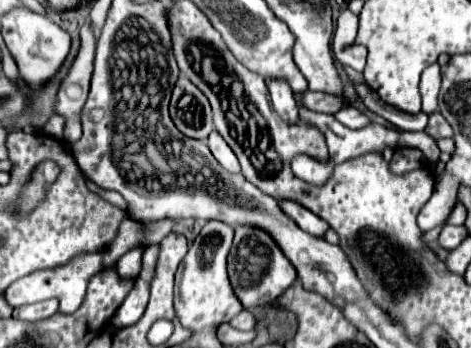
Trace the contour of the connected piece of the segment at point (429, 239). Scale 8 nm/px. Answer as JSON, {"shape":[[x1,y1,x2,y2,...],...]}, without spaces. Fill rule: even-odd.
{"shape":[[447,219,445,223,440,227,436,227,424,234,424,242,427,243,428,247,431,248,438,256,439,259,445,260,449,251,443,251,440,246,437,244,438,237,441,233,441,230,447,225]]}

